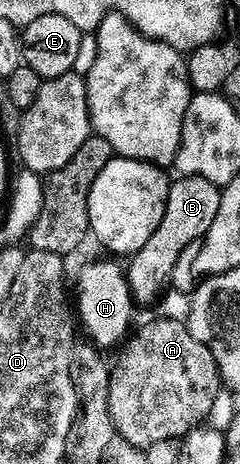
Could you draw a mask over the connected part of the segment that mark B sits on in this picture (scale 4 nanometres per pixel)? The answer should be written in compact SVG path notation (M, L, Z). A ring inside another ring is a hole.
M178 176L176 180L169 186L167 207L163 211L163 219L159 219L159 227L155 227L151 239L147 239L147 243L143 243L143 247L128 258L129 288L133 299L139 303L156 302L162 296L163 290L169 285L171 267L175 267L175 259L179 259L183 247L192 241L200 241L219 212L221 189L215 183L202 177Z

